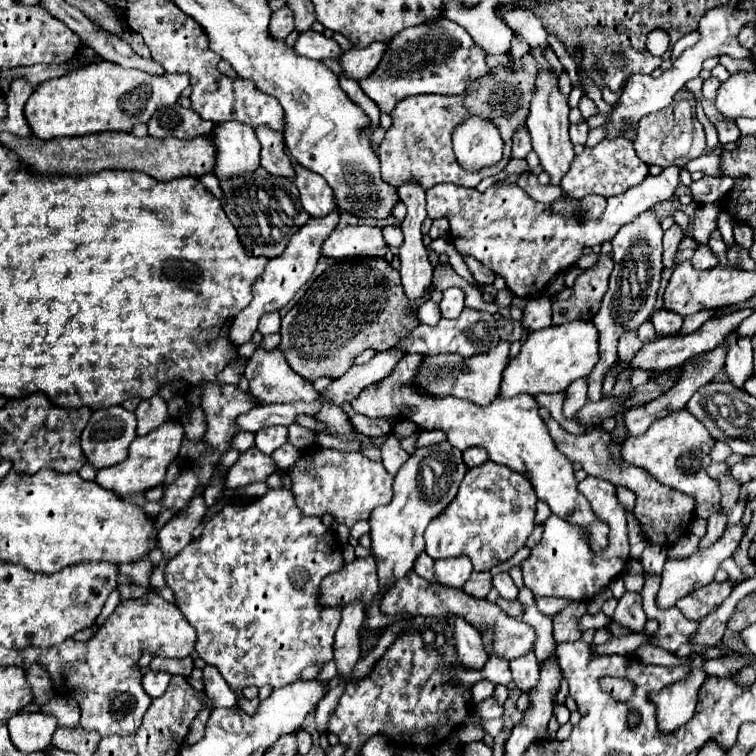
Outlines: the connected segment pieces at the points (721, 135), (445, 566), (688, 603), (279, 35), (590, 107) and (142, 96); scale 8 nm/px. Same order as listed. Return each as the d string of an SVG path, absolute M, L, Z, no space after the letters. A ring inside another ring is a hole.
M718 121L716 123L716 131L718 131L718 139L720 139L722 145L726 145L730 141L738 141L738 137L740 137L740 131L738 131L734 121L726 121L726 123Z
M456 557L456 559L436 561L434 569L436 569L440 585L462 587L472 573L472 563L468 561L468 557Z
M724 581L724 583L708 583L696 591L692 591L690 595L682 597L676 607L688 617L688 619L694 619L694 621L700 621L702 617L706 617L708 613L716 611L716 607L730 595L732 591L732 583L730 581Z
M282 7L272 13L270 21L270 33L276 39L284 39L290 31L294 31L294 13L290 7Z
M582 95L582 99L580 99L580 111L582 111L582 117L584 119L590 119L590 117L594 117L594 115L598 115L598 109L596 109L596 105L594 105L594 101L590 101L586 95Z
M102 61L38 85L24 107L24 117L30 125L32 135L46 141L56 137L76 137L104 131L130 133L134 125L146 125L158 107L176 103L176 99L188 85L190 77L186 73L166 73L162 77L152 77L140 69L124 69L116 63Z

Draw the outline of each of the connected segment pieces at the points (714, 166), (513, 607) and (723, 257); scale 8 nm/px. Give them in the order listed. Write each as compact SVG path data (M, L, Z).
M718 145L718 149L710 155L700 155L696 159L690 159L686 163L686 169L692 173L692 171L702 171L706 175L712 175L712 177L720 177L720 155L722 155L724 147Z
M498 597L496 599L496 605L506 613L506 615L512 615L512 617L520 617L522 613L522 605L518 601L508 601L504 597Z
M718 229L711 234L708 245L718 257L719 266L726 267L728 263L727 252L729 247L723 241L721 233L718 231Z

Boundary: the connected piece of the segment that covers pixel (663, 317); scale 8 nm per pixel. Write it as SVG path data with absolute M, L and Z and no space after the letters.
M656 311L652 315L652 325L656 329L658 335L662 337L672 337L678 335L682 329L682 317L676 317L674 313L664 313L664 311Z

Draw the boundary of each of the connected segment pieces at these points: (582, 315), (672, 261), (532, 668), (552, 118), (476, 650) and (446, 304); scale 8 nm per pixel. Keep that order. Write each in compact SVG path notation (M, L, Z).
M600 255L596 267L586 269L574 283L574 295L566 301L552 303L552 323L562 325L574 319L592 321L596 317L602 297L608 289L608 277L612 273L612 257Z
M672 225L666 233L664 233L664 255L662 255L662 261L664 261L664 269L672 269L676 265L676 251L678 251L678 245L682 241L682 229L678 225Z
M528 653L524 657L512 659L510 669L512 669L514 683L522 693L530 693L536 687L538 677L540 677L540 665L538 665L534 653Z
M542 47L530 49L530 55L538 63L538 77L536 77L536 91L534 91L534 97L530 101L530 115L526 119L526 125L530 129L530 135L532 135L532 127L534 127L532 149L540 157L540 165L550 175L552 185L560 185L560 179L564 177L564 173L568 173L572 157L574 157L574 149L572 149L572 143L568 137L568 125L570 125L570 121L568 121L568 111L570 111L568 95L564 95L560 91L558 75L552 71L552 65L544 59Z
M450 617L448 621L454 631L456 653L458 653L460 663L464 663L470 669L484 667L484 663L488 661L488 655L484 653L478 629L472 627L468 621L464 621L462 617Z
M450 287L444 291L444 297L440 301L440 313L444 319L456 319L460 317L464 309L464 293L458 287Z

